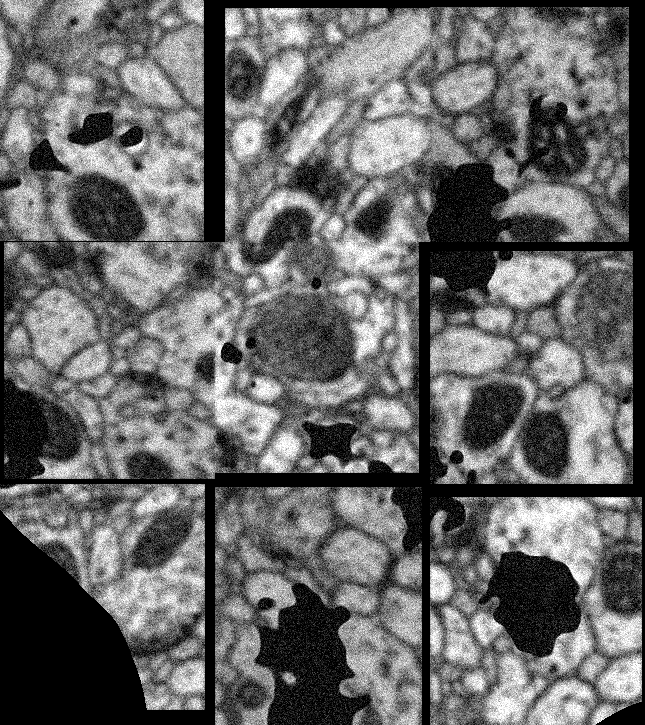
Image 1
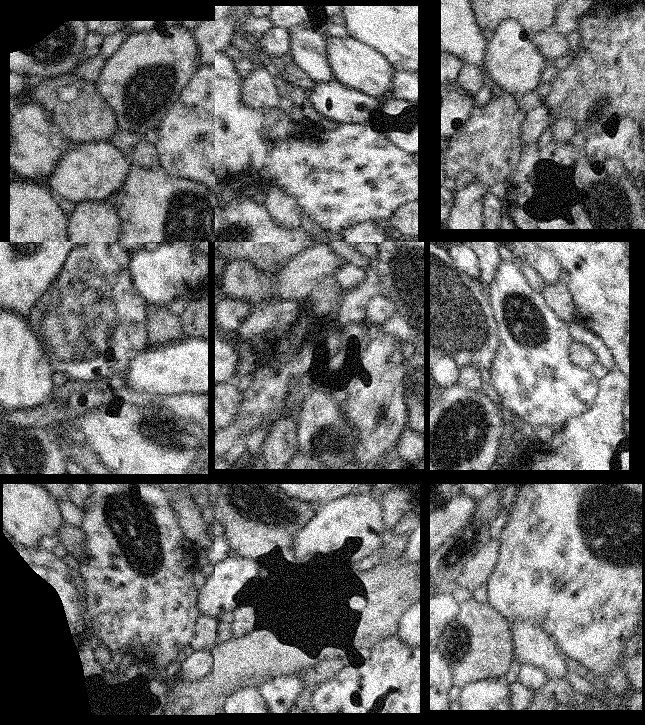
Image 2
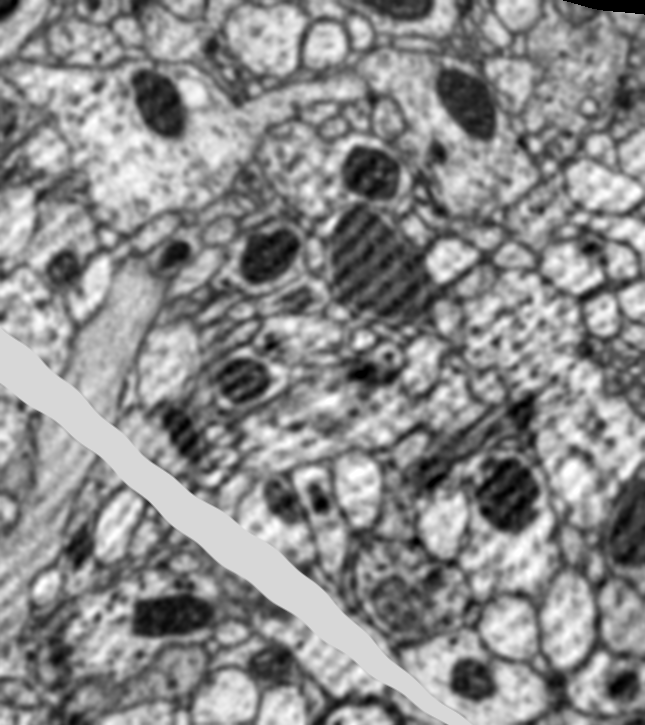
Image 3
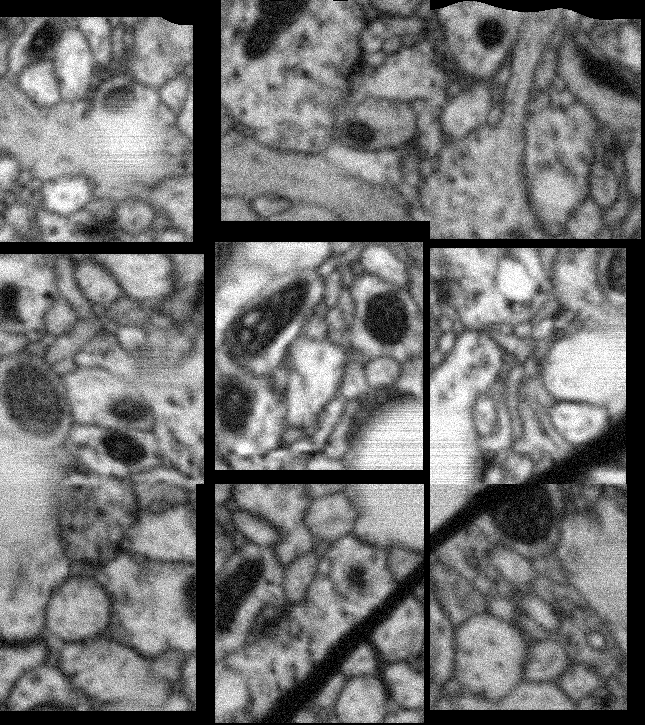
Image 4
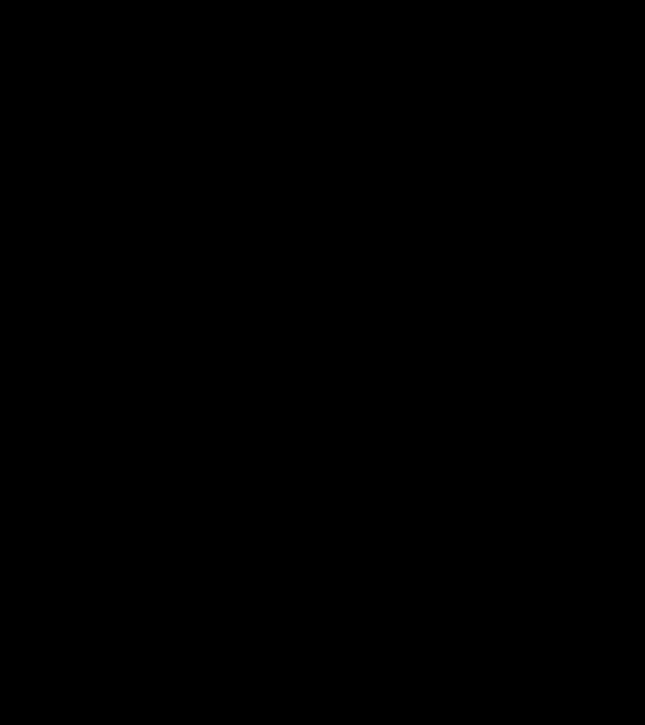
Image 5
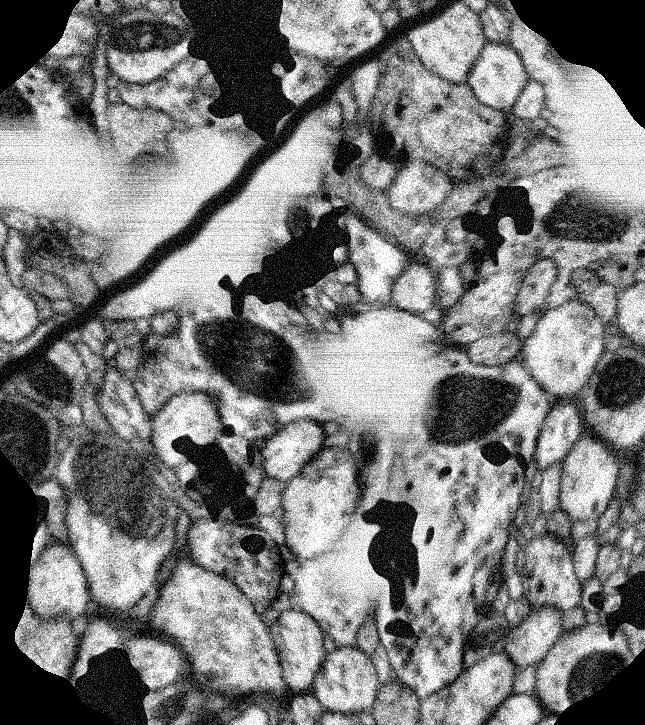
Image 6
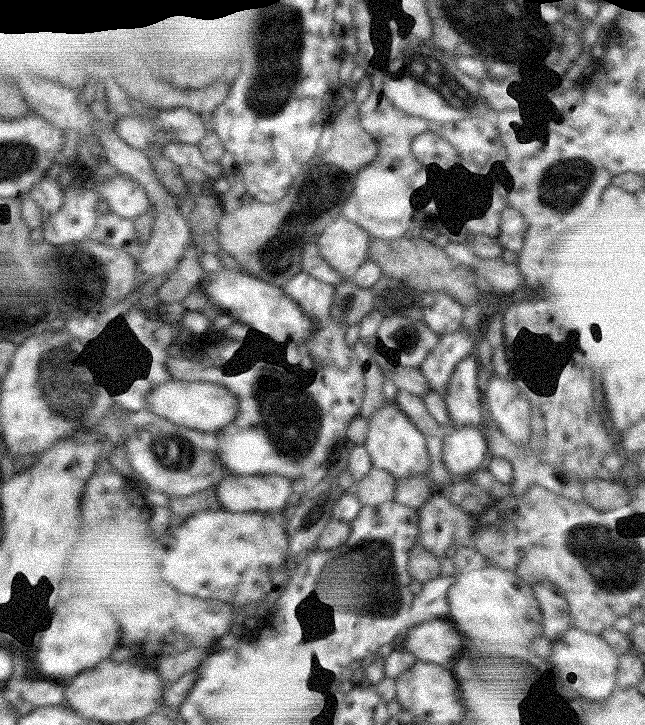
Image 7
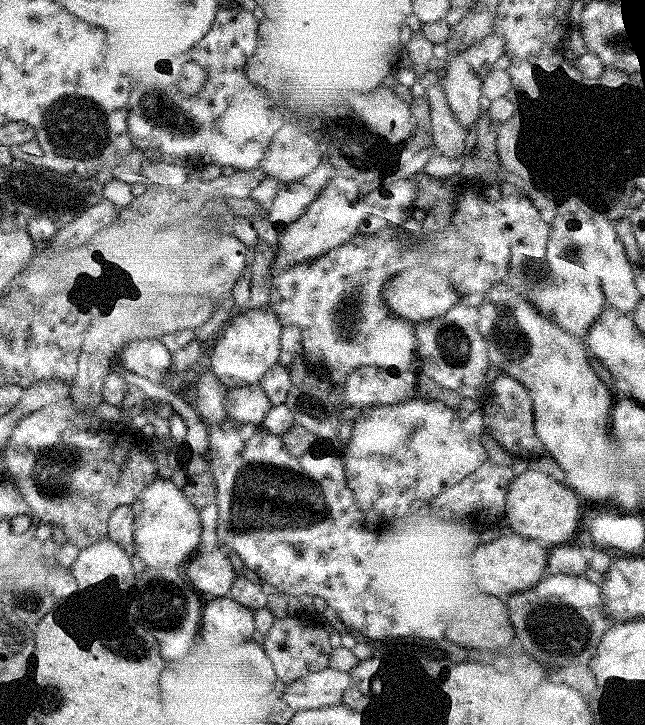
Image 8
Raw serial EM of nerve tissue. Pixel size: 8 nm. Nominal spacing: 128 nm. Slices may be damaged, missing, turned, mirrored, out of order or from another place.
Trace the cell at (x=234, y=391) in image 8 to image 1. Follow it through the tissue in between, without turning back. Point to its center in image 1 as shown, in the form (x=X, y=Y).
(x=455, y=350)

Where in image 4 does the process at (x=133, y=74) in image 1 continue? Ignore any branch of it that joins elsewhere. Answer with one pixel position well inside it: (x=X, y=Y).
(x=468, y=112)

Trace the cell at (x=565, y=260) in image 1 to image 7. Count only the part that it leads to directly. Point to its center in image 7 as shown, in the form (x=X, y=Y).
(x=267, y=494)

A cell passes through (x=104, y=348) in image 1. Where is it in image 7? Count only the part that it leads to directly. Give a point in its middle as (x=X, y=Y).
(x=629, y=390)

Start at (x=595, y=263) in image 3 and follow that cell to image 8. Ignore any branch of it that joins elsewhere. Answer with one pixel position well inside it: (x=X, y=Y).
(x=167, y=530)

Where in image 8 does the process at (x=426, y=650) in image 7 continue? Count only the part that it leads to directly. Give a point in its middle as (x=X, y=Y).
(x=210, y=572)

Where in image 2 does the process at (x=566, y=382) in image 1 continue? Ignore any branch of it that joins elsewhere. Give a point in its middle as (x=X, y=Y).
(x=159, y=275)

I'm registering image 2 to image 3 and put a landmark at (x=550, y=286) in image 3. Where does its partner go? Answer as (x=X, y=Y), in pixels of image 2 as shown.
(x=408, y=153)

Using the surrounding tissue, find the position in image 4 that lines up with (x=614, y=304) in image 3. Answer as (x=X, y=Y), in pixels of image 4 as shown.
(x=352, y=673)

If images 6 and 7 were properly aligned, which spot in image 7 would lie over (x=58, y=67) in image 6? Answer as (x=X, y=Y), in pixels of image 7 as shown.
(x=342, y=55)

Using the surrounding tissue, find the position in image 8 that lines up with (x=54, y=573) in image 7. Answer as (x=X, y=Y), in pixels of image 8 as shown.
(x=566, y=459)

